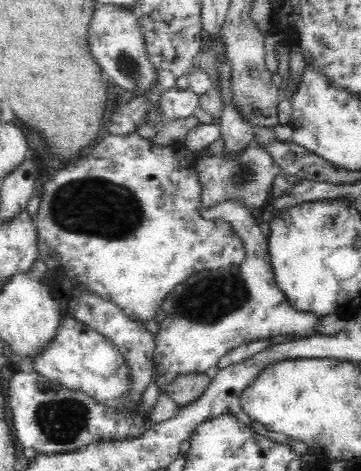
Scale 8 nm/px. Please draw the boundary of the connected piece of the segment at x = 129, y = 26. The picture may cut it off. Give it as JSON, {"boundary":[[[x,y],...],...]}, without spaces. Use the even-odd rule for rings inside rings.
{"boundary":[[[94,3],[86,36],[92,58],[102,68],[102,72],[112,78],[114,84],[124,88],[132,96],[141,95],[151,85],[154,73],[145,51],[144,35],[136,14],[112,5]]]}

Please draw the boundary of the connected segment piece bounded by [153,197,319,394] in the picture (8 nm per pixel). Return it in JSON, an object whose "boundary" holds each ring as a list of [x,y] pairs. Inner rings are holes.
{"boundary":[[[229,197],[220,204],[202,209],[201,216],[204,220],[222,221],[228,224],[232,228],[232,233],[236,235],[237,240],[240,240],[242,247],[244,247],[245,257],[240,264],[218,270],[218,272],[199,271],[188,276],[184,282],[174,286],[163,302],[157,306],[155,320],[158,324],[158,332],[156,332],[155,337],[153,364],[155,365],[154,370],[156,370],[154,384],[156,384],[160,394],[167,392],[167,386],[179,376],[188,374],[212,375],[217,372],[220,359],[242,344],[248,344],[254,340],[264,340],[264,338],[270,339],[272,336],[289,335],[303,338],[316,335],[313,330],[319,319],[307,312],[294,310],[276,287],[268,242],[258,227],[254,210],[245,205],[242,199]]]}

